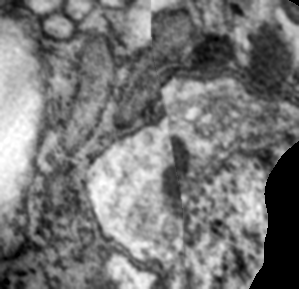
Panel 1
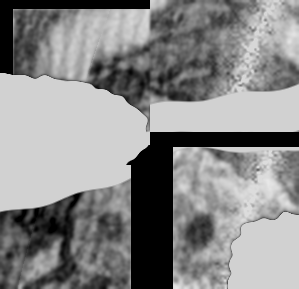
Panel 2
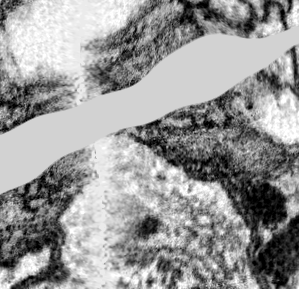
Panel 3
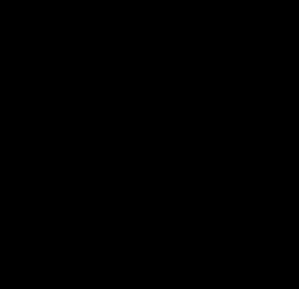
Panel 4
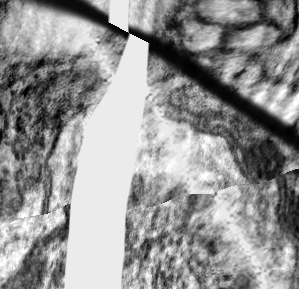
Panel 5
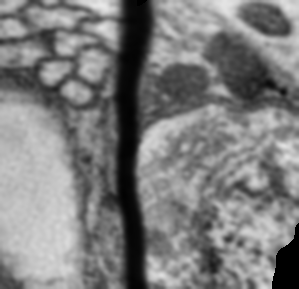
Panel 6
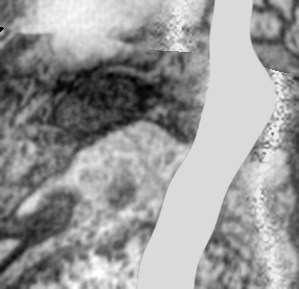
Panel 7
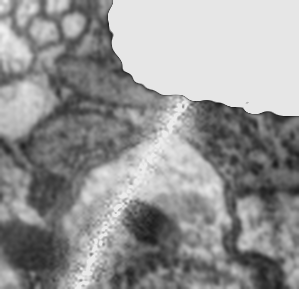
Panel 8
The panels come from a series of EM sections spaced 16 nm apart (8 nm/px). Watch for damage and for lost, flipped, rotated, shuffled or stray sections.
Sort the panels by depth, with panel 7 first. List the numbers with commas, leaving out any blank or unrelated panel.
7, 6, 3, 2, 5, 1, 8

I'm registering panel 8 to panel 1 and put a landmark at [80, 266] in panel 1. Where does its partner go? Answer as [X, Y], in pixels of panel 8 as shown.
[265, 176]

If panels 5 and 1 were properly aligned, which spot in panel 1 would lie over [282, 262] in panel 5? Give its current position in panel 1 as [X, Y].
[289, 115]

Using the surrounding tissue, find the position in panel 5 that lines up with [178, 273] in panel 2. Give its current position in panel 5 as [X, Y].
[174, 234]

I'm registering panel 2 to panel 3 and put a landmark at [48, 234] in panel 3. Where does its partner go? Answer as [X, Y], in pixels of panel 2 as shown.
[58, 229]

